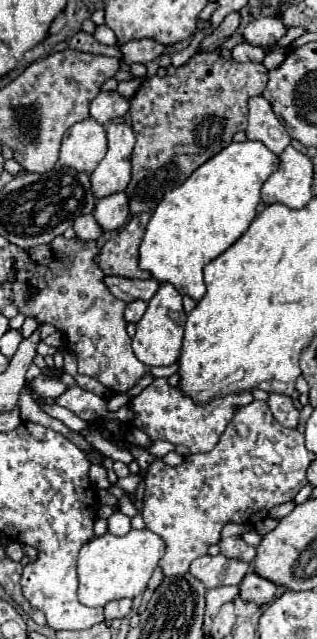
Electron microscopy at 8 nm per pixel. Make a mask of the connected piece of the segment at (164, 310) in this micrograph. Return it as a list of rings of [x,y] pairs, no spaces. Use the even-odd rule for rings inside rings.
[[[170,283],[160,285],[158,293],[148,301],[148,309],[144,317],[136,325],[136,335],[132,337],[134,355],[146,367],[162,367],[162,365],[176,363],[182,351],[184,323],[186,323],[186,313],[182,309],[182,295]]]

